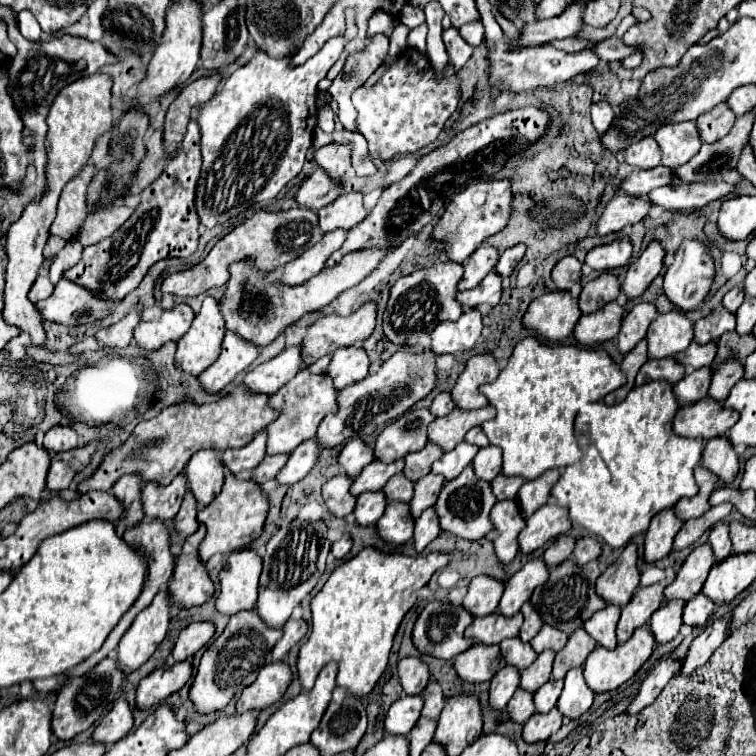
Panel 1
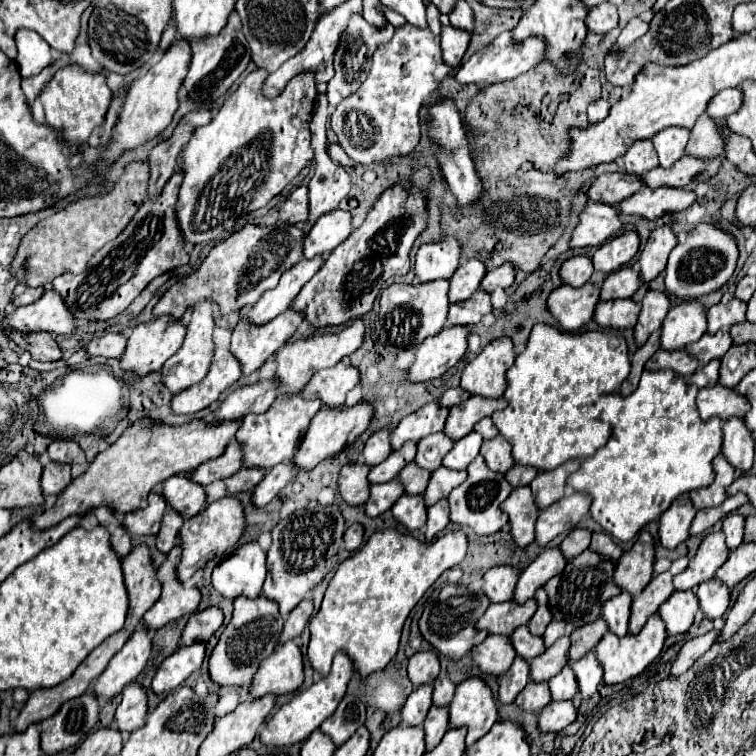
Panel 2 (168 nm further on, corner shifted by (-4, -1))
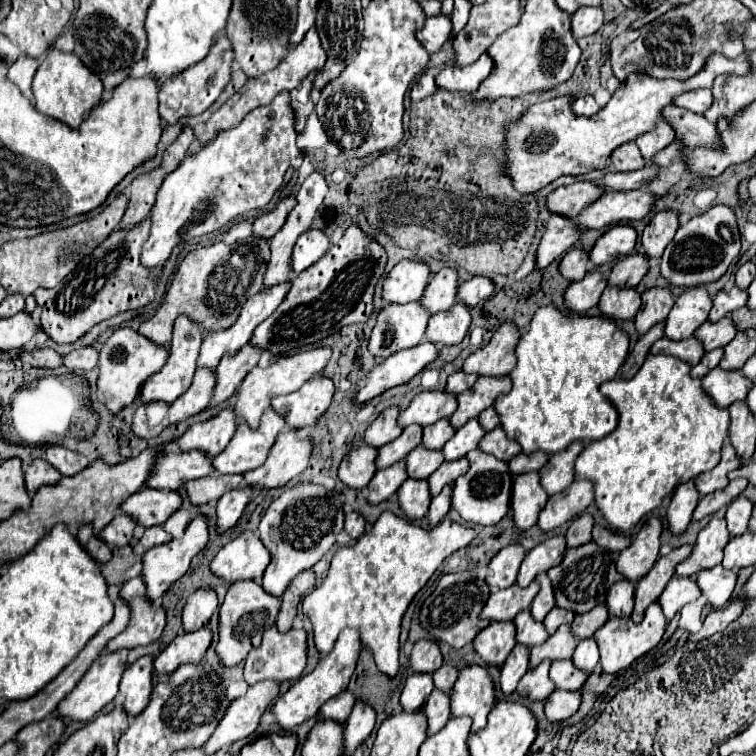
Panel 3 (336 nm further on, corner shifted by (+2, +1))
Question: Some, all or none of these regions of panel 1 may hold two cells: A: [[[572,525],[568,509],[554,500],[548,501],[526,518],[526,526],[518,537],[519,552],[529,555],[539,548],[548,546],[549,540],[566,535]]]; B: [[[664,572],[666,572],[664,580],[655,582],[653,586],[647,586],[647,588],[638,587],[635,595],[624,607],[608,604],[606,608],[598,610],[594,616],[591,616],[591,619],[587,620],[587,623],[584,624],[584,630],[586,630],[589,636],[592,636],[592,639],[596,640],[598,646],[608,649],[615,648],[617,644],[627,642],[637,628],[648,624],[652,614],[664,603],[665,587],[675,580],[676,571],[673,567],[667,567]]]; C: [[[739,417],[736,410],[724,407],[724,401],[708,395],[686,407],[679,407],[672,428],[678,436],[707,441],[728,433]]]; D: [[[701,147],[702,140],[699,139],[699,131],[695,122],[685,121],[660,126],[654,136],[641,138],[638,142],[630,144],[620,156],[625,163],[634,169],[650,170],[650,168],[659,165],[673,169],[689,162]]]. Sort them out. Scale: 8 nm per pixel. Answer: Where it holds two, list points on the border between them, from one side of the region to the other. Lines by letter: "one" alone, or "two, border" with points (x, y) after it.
A: one
B: two, border (622, 607), (615, 626), (615, 637), (618, 643)
C: one
D: two, border (652, 136), (660, 152), (661, 164)

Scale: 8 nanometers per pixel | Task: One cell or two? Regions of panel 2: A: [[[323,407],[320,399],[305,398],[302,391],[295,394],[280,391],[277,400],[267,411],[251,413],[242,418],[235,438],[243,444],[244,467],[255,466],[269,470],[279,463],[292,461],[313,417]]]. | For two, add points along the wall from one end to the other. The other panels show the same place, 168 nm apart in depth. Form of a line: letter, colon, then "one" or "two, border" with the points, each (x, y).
A: one

